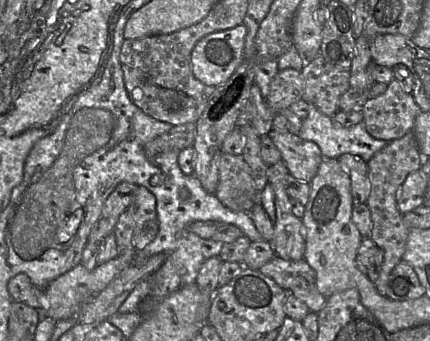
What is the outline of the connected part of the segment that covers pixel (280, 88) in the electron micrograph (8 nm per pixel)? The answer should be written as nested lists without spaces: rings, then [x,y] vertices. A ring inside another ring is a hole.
[[[292,68],[281,70],[270,82],[270,91],[266,98],[267,104],[274,113],[302,99],[303,78],[301,71]]]

